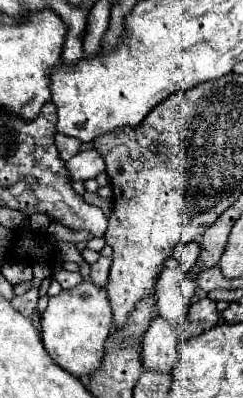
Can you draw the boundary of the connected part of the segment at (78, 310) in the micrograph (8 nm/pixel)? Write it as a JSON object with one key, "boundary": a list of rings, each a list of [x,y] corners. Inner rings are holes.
{"boundary":[[[83,281],[69,291],[61,291],[59,295],[49,297],[49,305],[41,315],[41,339],[45,343],[45,351],[59,367],[75,377],[83,377],[101,367],[111,325],[113,317],[105,289]]]}

